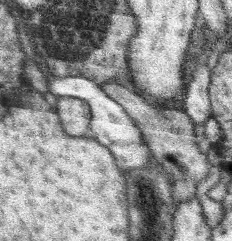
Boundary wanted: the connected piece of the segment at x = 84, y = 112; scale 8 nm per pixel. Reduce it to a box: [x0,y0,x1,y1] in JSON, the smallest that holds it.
[55,97,91,137]

